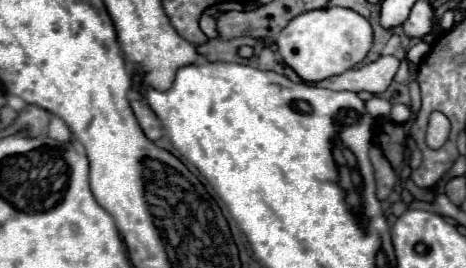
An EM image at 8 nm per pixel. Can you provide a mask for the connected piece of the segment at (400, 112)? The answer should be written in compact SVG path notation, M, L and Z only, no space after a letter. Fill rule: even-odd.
M398 103L392 107L392 121L394 123L406 123L410 119L410 107L404 103Z

